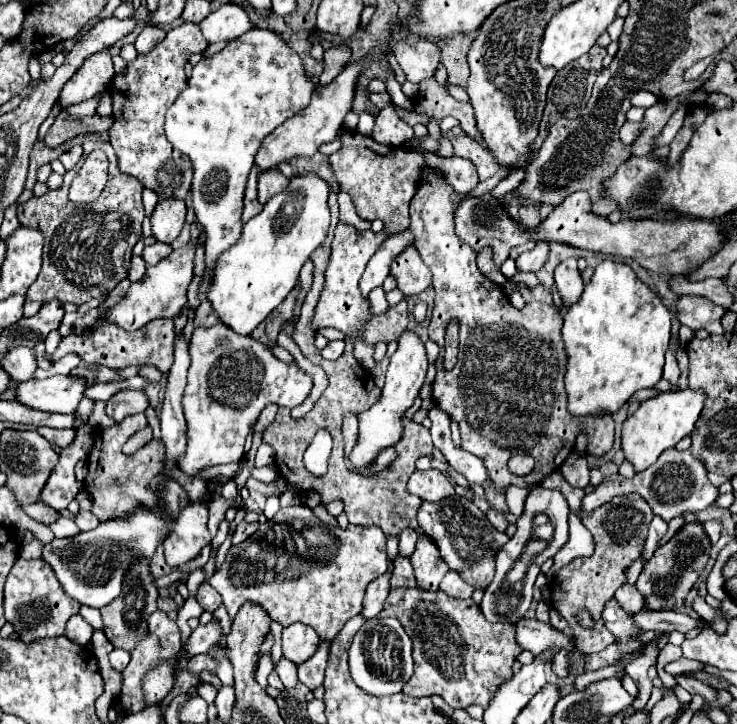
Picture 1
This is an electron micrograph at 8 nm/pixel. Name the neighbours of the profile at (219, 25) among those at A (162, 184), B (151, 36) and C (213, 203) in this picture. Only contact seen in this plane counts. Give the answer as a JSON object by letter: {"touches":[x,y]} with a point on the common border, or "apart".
{"A":{"touches":[202,34]},"B":"apart","C":{"touches":[241,35]}}

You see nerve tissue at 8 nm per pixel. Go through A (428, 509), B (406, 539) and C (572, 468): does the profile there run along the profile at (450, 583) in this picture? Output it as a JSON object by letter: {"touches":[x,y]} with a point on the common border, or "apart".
{"A":{"touches":[463,578]},"B":"apart","C":"apart"}

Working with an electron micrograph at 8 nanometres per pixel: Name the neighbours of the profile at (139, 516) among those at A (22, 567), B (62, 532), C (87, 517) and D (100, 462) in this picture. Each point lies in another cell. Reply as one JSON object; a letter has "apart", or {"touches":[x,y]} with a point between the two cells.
{"A":{"touches":[59,581]},"B":{"touches":[68,537]},"C":{"touches":[91,529]},"D":{"touches":[130,513]}}

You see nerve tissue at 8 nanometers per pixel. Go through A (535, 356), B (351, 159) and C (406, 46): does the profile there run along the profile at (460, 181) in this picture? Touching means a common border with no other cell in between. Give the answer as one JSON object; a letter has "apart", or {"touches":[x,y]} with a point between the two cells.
{"A":{"touches":[450,185]},"B":{"touches":[425,160]},"C":"apart"}

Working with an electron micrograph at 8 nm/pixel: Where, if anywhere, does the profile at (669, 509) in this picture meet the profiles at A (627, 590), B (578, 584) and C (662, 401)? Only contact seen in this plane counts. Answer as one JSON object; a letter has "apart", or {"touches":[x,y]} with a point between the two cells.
{"A":"apart","B":{"touches":[624,495]},"C":{"touches":[656,460]}}

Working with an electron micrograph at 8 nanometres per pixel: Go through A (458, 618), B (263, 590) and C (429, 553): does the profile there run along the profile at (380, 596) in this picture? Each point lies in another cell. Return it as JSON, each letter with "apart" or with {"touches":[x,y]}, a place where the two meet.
{"A":{"touches":[383,603]},"B":{"touches":[367,587]},"C":"apart"}

